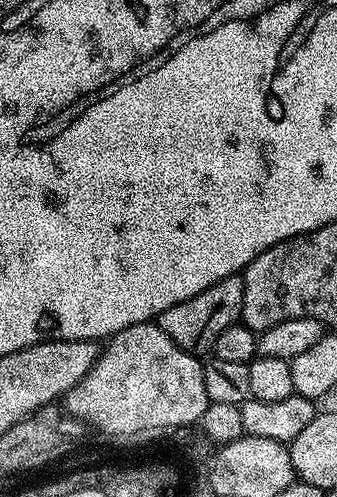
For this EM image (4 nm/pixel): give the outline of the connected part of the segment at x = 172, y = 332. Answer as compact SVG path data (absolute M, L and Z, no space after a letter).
M237 274L222 278L222 282L214 282L210 290L202 290L202 294L194 294L194 298L186 298L186 302L178 302L170 306L158 317L160 329L184 352L193 354L211 353L214 342L226 326L240 320L242 310L242 294L244 293L244 277Z

